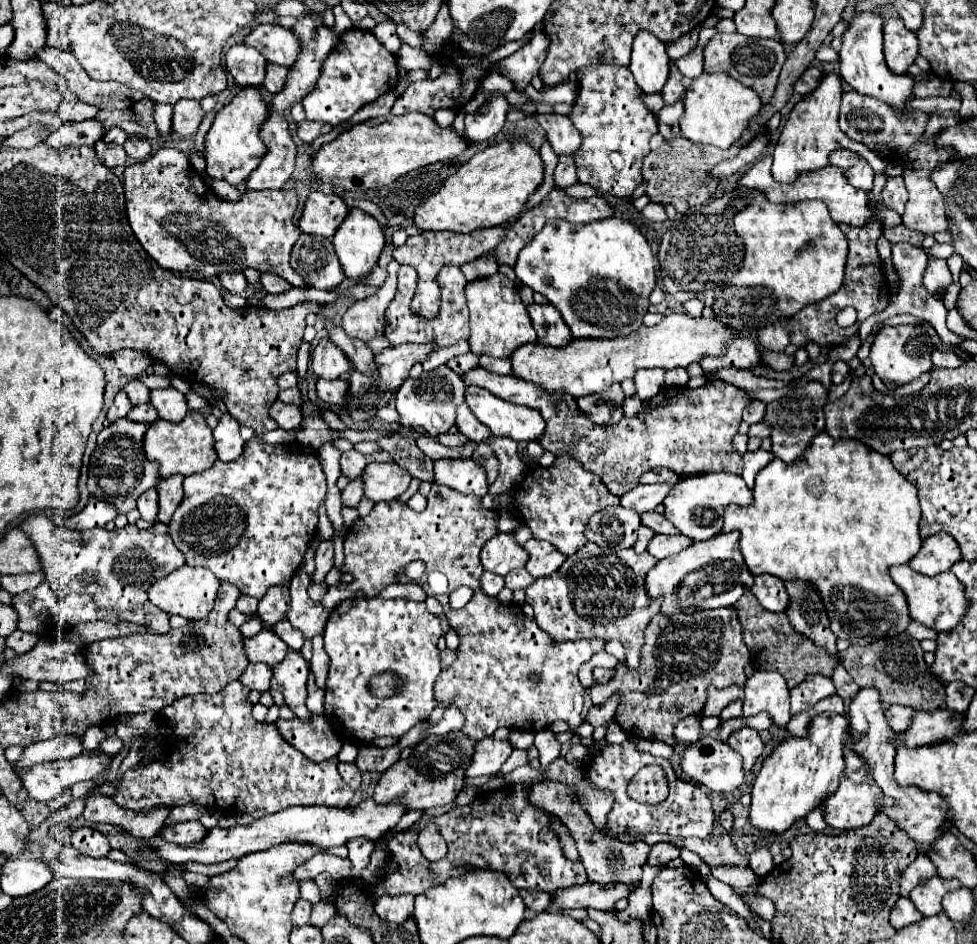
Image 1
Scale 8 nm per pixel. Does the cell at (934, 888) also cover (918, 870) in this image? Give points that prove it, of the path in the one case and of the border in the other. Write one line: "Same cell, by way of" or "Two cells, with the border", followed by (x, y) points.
Two cells, with the border (908, 898), (908, 896), (911, 894), (911, 891), (919, 883), (924, 883), (926, 880), (938, 876)

